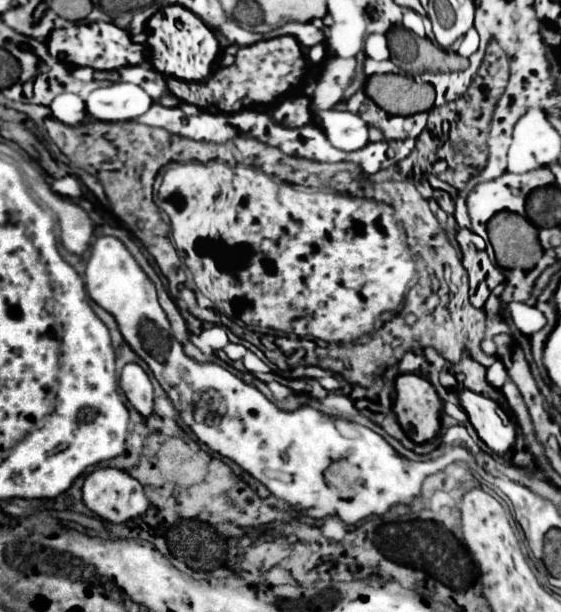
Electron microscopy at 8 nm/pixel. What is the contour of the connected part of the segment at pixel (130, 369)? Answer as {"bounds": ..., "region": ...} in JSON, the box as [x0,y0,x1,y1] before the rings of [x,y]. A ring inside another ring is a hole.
{"bounds":[119,363,153,417],"region":[[[129,363],[123,367],[119,385],[121,385],[127,401],[143,417],[149,417],[153,413],[153,385],[149,381],[149,375],[137,363]]]}

